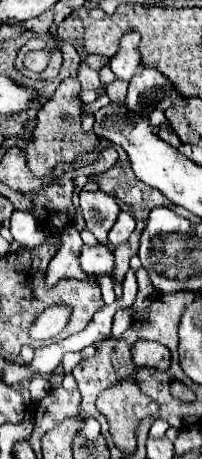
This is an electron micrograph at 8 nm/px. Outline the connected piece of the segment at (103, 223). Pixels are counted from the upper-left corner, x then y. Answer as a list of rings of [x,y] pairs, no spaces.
[[[82,190],[80,210],[86,220],[86,228],[94,234],[98,244],[106,246],[108,232],[120,214],[120,206],[116,204],[116,200],[102,190]]]

